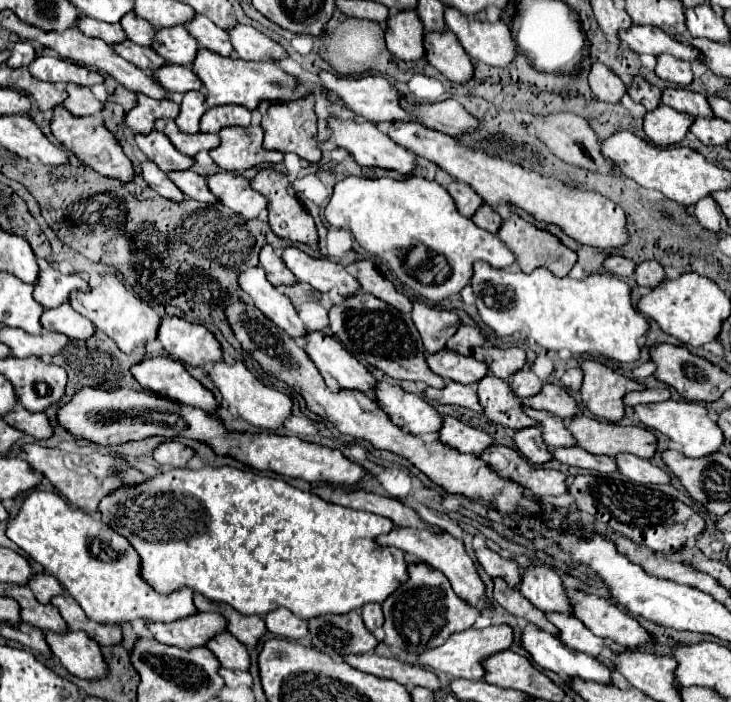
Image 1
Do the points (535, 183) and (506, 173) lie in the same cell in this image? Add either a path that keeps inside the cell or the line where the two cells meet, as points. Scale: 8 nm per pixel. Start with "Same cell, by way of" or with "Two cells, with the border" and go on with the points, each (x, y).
Same cell, by way of (520, 186)

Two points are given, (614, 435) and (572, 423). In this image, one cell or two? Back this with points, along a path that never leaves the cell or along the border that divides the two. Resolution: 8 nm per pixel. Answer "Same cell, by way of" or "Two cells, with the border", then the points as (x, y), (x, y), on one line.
Same cell, by way of (593, 430)

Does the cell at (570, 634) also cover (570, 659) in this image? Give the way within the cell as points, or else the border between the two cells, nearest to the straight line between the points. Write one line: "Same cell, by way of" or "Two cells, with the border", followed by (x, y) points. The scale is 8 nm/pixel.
Two cells, with the border (560, 638), (561, 642), (563, 644), (566, 644), (569, 648), (572, 648), (577, 652), (583, 652), (583, 654), (588, 654), (589, 656), (596, 657)

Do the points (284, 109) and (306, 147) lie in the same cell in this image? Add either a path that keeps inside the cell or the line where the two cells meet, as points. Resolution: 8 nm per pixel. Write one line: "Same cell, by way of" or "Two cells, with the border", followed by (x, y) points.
Same cell, by way of (298, 138)

